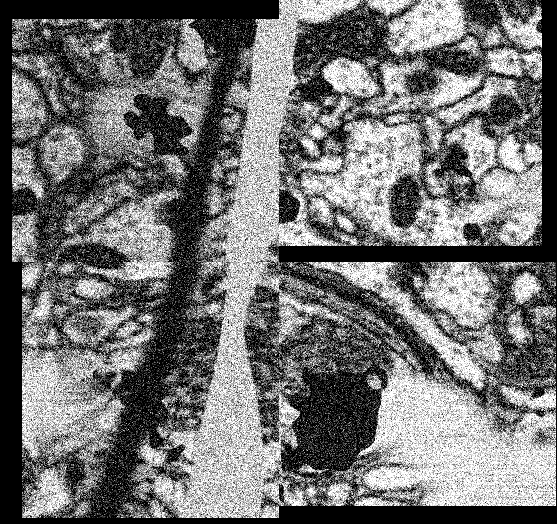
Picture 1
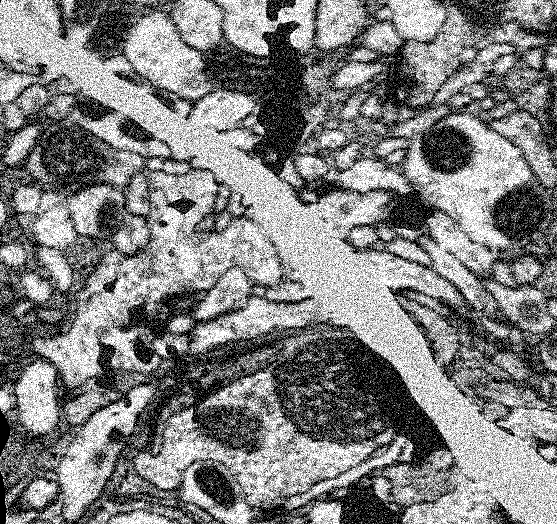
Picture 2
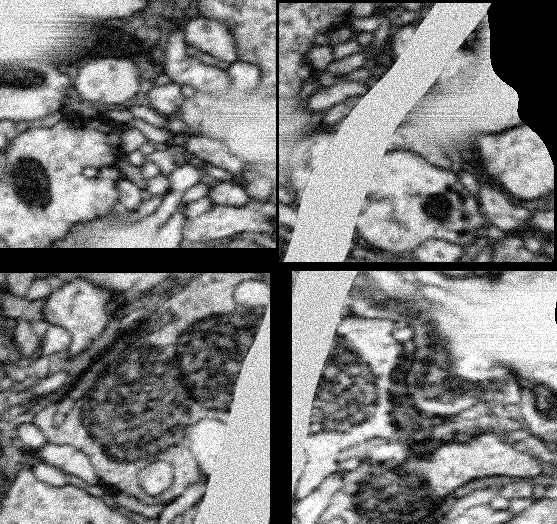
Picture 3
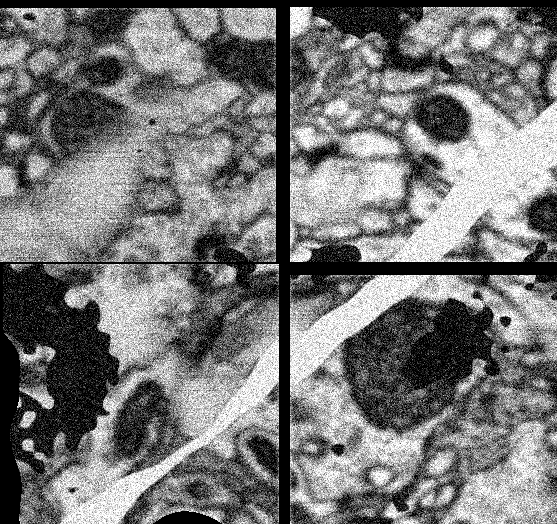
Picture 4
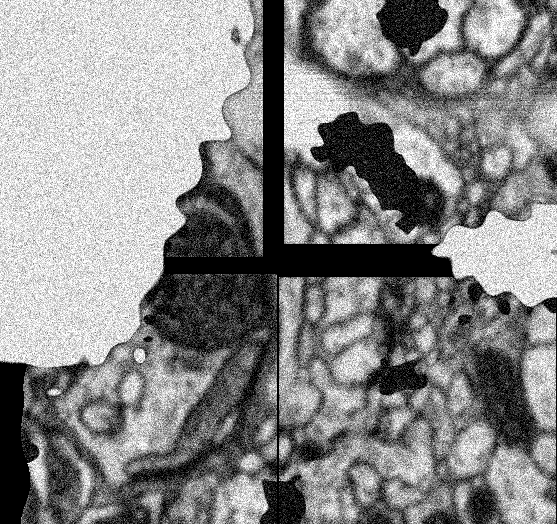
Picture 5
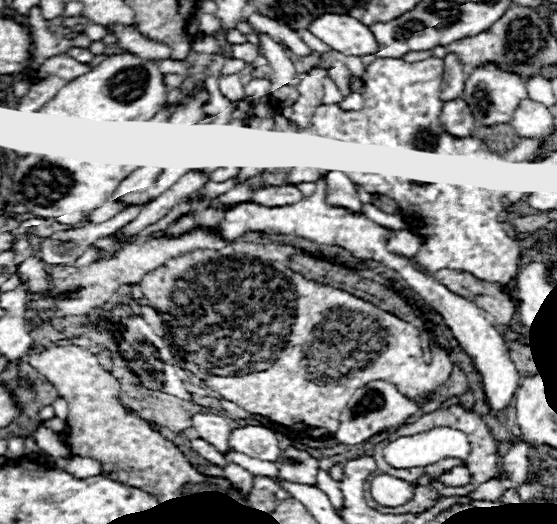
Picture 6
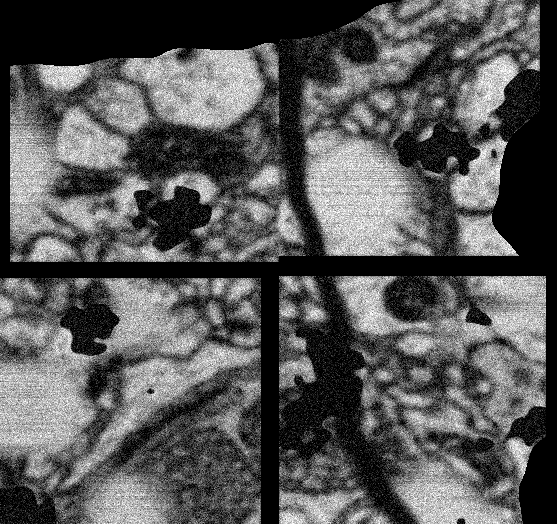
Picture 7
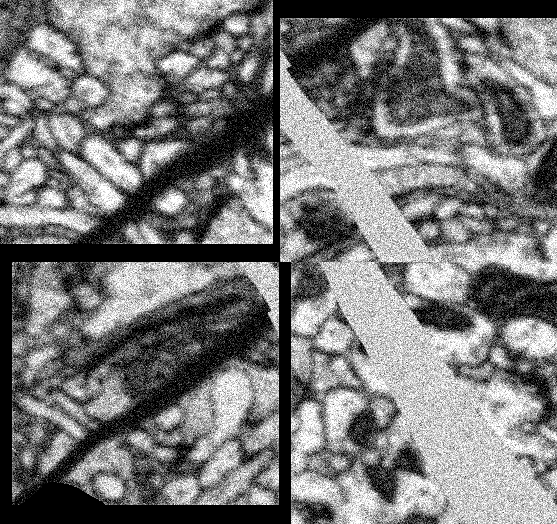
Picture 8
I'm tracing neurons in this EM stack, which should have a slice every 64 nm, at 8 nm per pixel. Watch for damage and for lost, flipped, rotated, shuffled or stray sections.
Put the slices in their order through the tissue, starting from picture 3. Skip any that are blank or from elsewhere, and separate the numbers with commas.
3, 8, 7, 1, 6, 2, 4, 5

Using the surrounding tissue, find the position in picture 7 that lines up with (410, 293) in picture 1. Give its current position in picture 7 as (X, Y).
(121, 411)

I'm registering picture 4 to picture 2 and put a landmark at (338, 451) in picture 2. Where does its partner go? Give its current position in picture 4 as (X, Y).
(401, 438)

